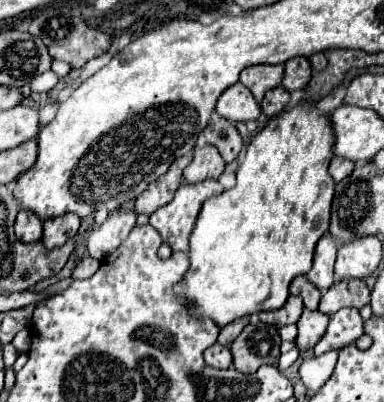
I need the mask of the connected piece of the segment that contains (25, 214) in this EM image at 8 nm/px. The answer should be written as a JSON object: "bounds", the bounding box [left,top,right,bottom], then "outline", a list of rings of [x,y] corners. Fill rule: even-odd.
{"bounds":[16,210,42,242],"outline":[[[20,210],[16,218],[16,236],[22,242],[36,242],[42,238],[42,220],[30,212],[30,210]]]}

